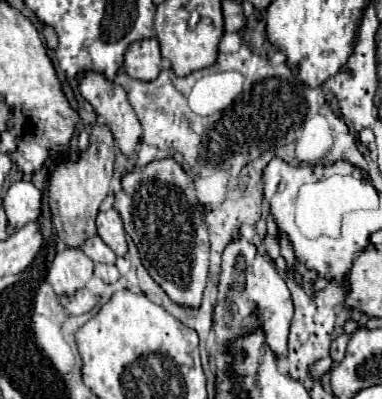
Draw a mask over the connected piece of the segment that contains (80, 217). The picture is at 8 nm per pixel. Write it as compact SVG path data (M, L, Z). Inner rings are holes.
M95 123L91 127L89 147L79 153L77 161L63 161L49 177L49 207L53 215L53 225L59 229L63 241L69 247L79 247L83 241L97 233L95 217L99 213L99 205L109 191L109 181L113 177L113 135L103 123Z

